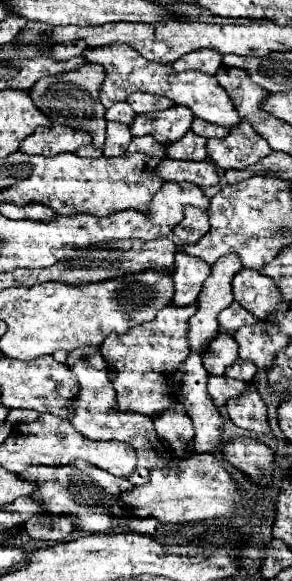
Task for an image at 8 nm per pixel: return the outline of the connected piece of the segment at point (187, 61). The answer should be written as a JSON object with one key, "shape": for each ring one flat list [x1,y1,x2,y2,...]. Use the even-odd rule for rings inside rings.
{"shape":[[201,49,177,59,173,63,173,69,177,69,177,71,198,70,214,75,222,65,222,53,213,49]]}

